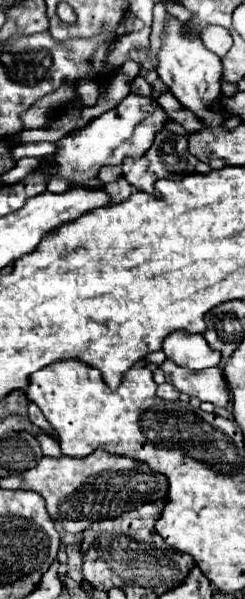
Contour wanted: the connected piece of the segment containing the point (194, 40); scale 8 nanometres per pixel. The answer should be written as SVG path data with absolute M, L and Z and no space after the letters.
M169 17L165 23L165 29L161 33L161 49L157 55L157 73L163 79L163 83L169 87L169 91L175 95L175 99L191 109L207 127L219 127L225 117L219 113L213 113L207 105L213 105L221 99L221 59L211 53L201 37L197 33L189 31L189 25Z

